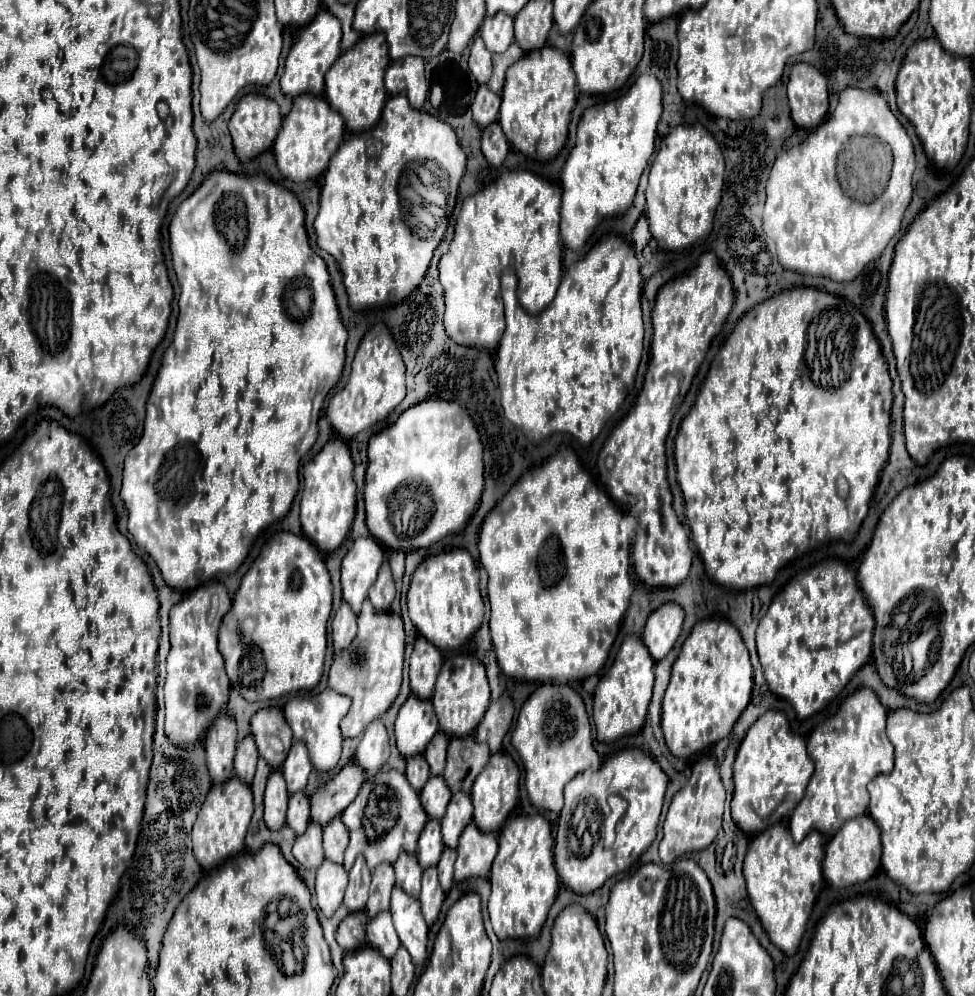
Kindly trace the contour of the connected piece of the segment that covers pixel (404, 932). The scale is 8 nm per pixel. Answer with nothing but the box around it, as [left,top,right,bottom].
[391,887,427,965]

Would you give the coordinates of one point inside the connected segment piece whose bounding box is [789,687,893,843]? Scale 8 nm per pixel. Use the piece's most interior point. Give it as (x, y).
(851, 748)

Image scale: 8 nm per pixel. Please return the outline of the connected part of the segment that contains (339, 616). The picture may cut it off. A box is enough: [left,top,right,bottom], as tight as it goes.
[331,603,357,655]

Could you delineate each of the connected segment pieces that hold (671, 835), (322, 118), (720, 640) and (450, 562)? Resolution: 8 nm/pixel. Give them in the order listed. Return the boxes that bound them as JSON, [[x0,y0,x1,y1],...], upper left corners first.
[[659,757,725,863],[273,95,345,181],[661,619,753,759],[407,549,483,651]]

